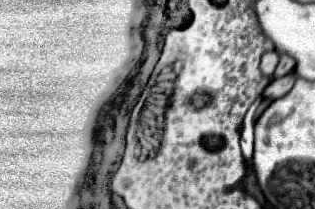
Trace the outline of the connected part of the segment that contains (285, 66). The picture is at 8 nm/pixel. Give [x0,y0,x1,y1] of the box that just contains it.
[274,53,294,79]

